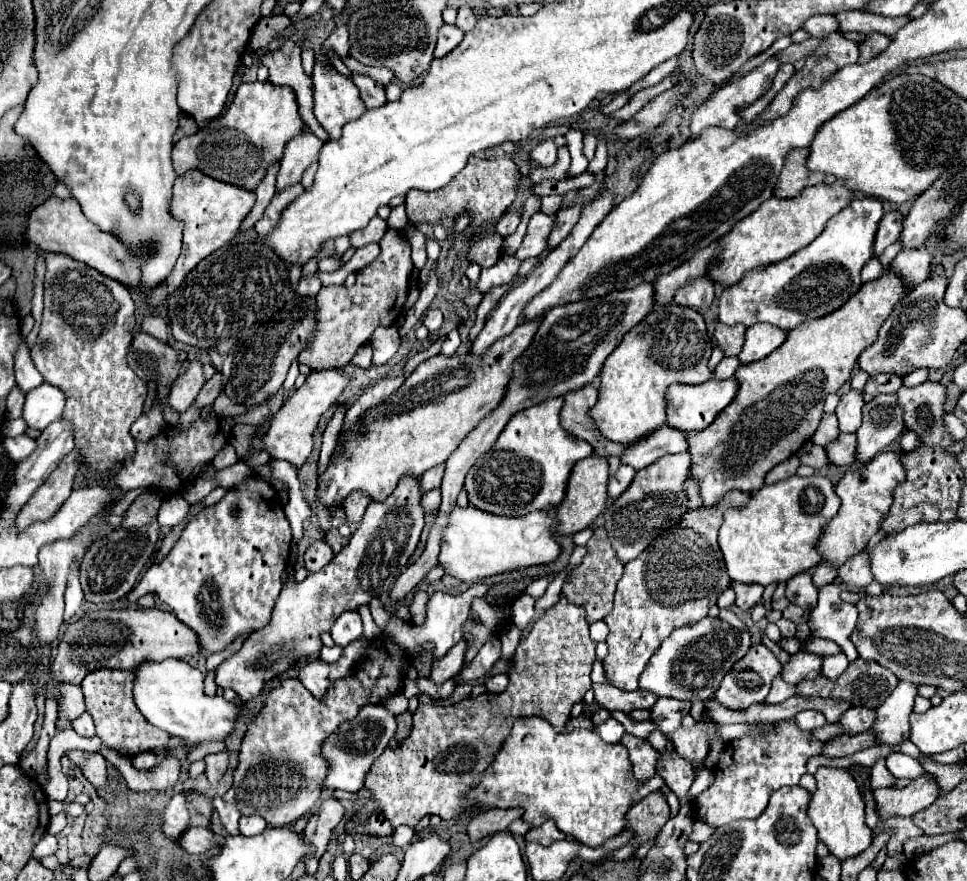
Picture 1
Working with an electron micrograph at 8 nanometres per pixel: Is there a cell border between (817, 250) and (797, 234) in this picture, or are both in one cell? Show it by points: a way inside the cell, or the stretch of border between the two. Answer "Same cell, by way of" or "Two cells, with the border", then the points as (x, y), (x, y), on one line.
Two cells, with the border (771, 264), (789, 258), (789, 256), (798, 252), (801, 248), (811, 244), (823, 232), (827, 222), (835, 214)

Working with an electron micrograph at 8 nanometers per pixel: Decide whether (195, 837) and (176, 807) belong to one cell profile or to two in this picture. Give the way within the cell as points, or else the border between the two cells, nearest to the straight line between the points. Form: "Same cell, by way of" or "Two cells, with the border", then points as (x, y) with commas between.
Two cells, with the border (177, 844), (179, 838), (182, 838), (182, 835), (184, 835), (185, 830), (187, 830), (187, 828), (190, 827)

